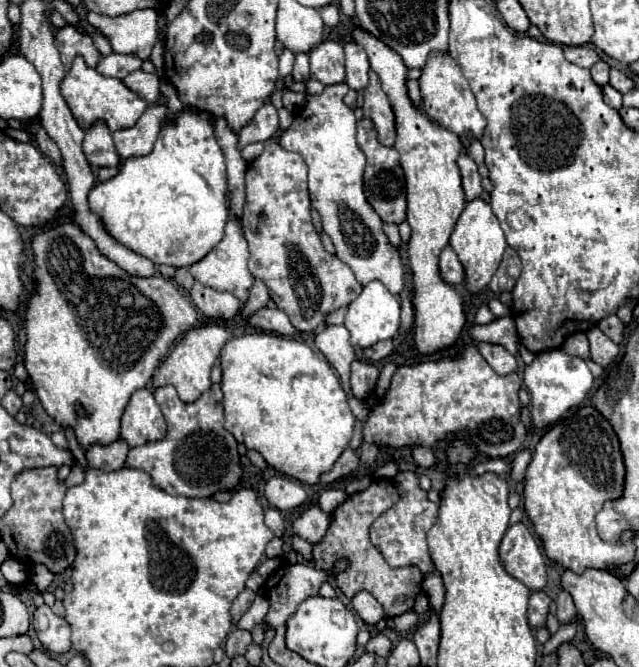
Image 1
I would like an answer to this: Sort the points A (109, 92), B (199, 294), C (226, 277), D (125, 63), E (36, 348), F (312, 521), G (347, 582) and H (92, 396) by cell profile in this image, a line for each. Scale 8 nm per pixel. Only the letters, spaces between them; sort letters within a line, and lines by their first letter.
A
B
C
D
E H
F
G

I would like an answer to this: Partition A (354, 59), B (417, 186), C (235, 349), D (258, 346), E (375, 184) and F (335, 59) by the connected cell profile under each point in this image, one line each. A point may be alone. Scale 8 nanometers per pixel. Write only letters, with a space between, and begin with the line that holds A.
A
B
C D
E
F

